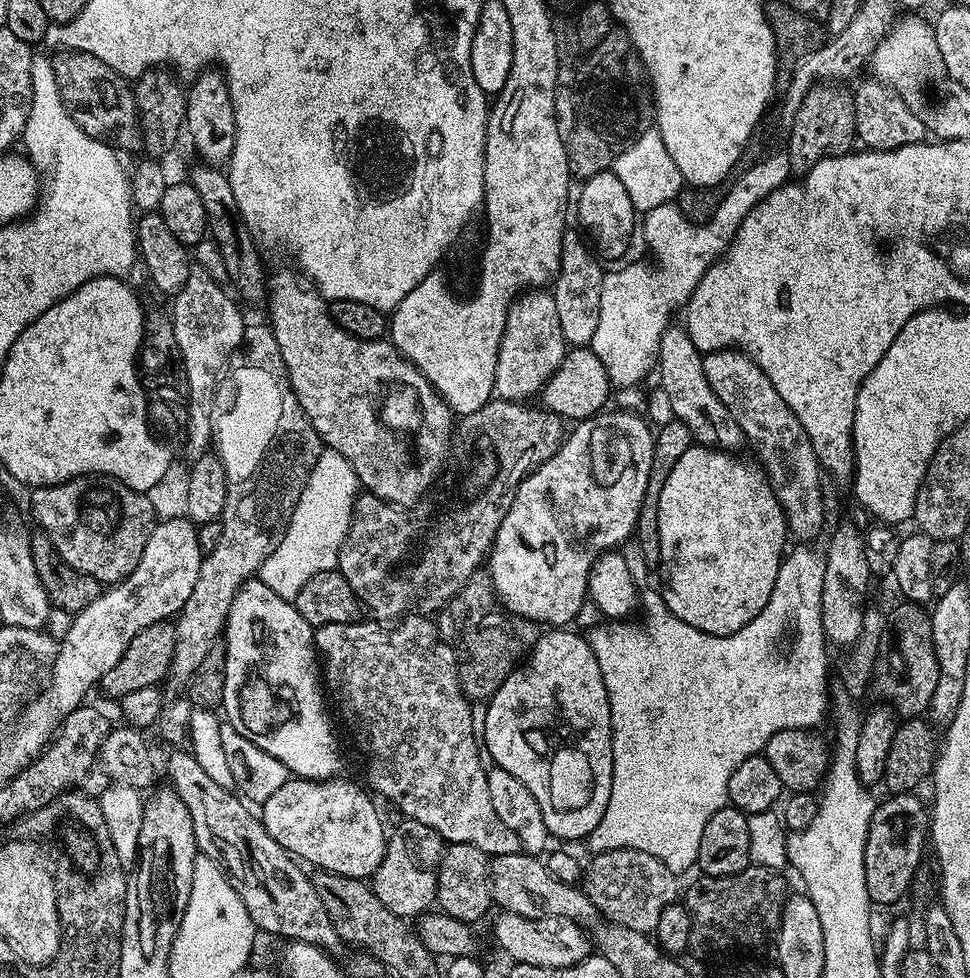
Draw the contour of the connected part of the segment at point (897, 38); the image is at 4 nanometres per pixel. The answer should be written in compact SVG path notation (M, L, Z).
M908 14L901 17L896 26L887 33L883 41L875 48L869 59L871 75L880 83L895 89L909 105L917 106L922 100L926 86L937 78L945 77L944 65L941 62L941 52L938 50L935 27L922 20L918 14Z

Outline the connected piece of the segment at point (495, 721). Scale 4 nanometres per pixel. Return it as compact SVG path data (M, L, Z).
M548 630L537 640L526 659L498 686L498 690L487 701L486 710L486 738L482 748L486 753L487 759L493 765L514 774L530 794L538 802L538 810L542 810L542 818L546 822L549 833L560 840L580 840L583 841L602 822L602 814L606 814L606 806L610 802L610 786L612 785L612 719L608 717L608 695L606 686L602 678L602 670L598 670L594 650L588 645L587 639L583 635L579 636L572 630Z

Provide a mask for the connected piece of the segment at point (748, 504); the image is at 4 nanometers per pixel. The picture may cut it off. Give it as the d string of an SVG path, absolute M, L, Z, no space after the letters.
M693 446L686 450L686 454L682 454L682 458L678 458L678 462L674 462L674 470L670 470L670 478L666 478L666 486L662 486L662 494L658 494L659 563L664 564L664 584L662 583L664 601L666 606L670 606L670 610L675 616L682 618L682 622L686 622L706 634L729 636L738 630L742 630L742 626L746 626L746 622L750 622L756 617L762 610L762 606L766 606L766 602L774 590L778 570L780 569L780 561L786 555L784 543L790 540L790 533L788 531L788 522L784 518L784 511L780 509L778 498L774 494L774 490L769 486L767 479L758 474L755 467L753 468L746 461L739 460L736 454L731 451Z

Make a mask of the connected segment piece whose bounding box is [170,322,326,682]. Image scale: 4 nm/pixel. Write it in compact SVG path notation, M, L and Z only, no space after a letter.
M245 323L240 347L229 360L218 386L212 411L212 439L214 452L225 467L228 485L220 520L221 540L212 553L201 559L198 582L194 582L194 590L190 598L186 598L186 606L175 621L176 646L170 676L184 682L191 681L194 670L202 666L202 658L206 658L206 654L210 654L212 647L221 639L234 594L238 594L240 587L259 573L266 558L270 558L278 542L282 542L294 514L294 506L298 506L298 498L302 498L302 490L308 485L310 470L314 470L314 462L318 462L320 453L326 448L294 394L288 371L282 362L282 350L278 350L278 338L274 338L267 323Z

